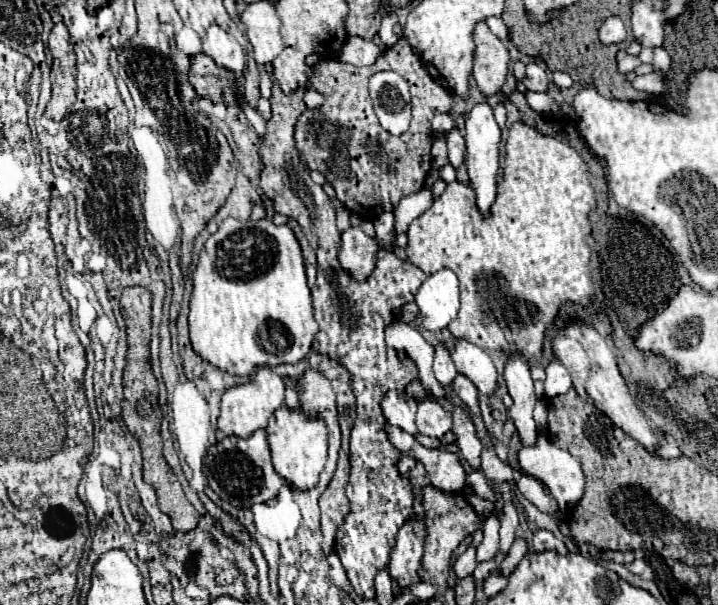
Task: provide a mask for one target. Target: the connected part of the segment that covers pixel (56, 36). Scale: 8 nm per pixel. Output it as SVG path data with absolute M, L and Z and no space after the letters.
M56 23L50 33L52 63L52 99L46 105L46 117L62 121L68 107L76 103L76 53L70 45L70 35L64 23Z

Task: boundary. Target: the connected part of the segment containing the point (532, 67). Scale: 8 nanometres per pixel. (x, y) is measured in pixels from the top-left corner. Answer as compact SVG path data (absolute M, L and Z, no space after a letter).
M530 63L530 65L526 65L526 75L524 75L522 83L530 91L546 91L550 79L542 67L538 67L536 63Z

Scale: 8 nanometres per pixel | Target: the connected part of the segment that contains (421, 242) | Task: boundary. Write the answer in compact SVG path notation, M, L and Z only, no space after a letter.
M516 121L510 125L506 139L504 171L502 181L498 181L498 195L486 217L476 207L476 195L470 183L458 179L446 183L444 193L434 201L434 205L410 223L405 252L407 260L426 275L442 268L452 269L458 275L462 307L458 317L448 325L456 339L466 339L478 347L508 355L518 351L526 361L540 361L544 331L554 325L560 305L570 301L590 307L592 303L592 249L584 239L592 233L588 215L594 209L594 189L582 157L568 143L542 135L536 127Z

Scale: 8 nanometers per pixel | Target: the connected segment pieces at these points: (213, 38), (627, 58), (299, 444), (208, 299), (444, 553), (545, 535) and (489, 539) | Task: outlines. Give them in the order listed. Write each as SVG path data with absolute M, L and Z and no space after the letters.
M218 25L208 27L206 31L206 39L202 43L202 49L206 55L210 55L218 65L230 69L232 73L236 73L236 79L242 77L242 69L246 65L244 59L244 49L242 45L236 41L234 35L226 33L224 29L220 29Z
M624 49L618 51L616 59L618 59L618 71L622 71L622 73L630 73L640 65L640 59L636 55L628 55Z
M280 407L268 421L266 433L272 449L274 469L282 475L282 479L298 489L312 489L318 483L318 475L328 455L328 427L320 415L308 415L300 409Z
M224 219L200 253L200 263L194 271L188 323L194 351L230 375L248 377L256 367L274 367L304 359L314 341L314 333L318 333L318 323L314 319L300 245L296 243L292 229L288 225L274 225L270 219Z
M424 487L424 509L426 509L426 527L428 537L424 545L424 559L420 577L422 581L430 581L434 585L446 585L446 577L450 571L450 557L452 551L462 543L466 535L472 535L478 527L478 515L472 505L462 497L462 493L442 493L436 487Z
M540 529L540 531L534 533L532 549L538 551L538 553L540 553L540 551L550 551L550 549L554 549L554 551L558 551L558 553L562 553L562 555L568 553L566 545L564 545L560 539L556 539L556 537L554 537L550 531L546 531L546 529Z
M488 517L486 525L484 525L484 541L478 545L478 551L476 551L478 563L490 561L490 559L496 557L496 551L498 551L498 529L500 529L498 519L496 517Z

